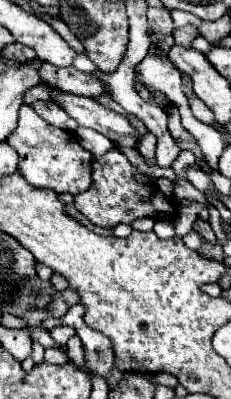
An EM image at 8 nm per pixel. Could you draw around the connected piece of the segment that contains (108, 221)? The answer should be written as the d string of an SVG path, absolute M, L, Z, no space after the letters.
M110 149L102 157L92 157L92 187L74 197L76 209L90 219L92 225L114 229L118 223L132 223L134 219L152 217L152 219L174 219L176 199L166 197L154 183L142 185L134 179L134 169L130 161L118 151Z

